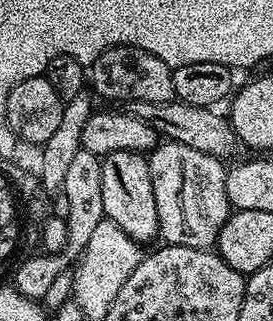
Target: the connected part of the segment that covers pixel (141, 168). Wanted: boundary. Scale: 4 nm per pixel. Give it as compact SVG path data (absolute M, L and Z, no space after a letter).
M119 150L109 153L101 162L103 170L103 210L105 219L115 222L132 240L146 242L159 236L159 210L155 206L155 190L151 186L148 159L142 153Z

